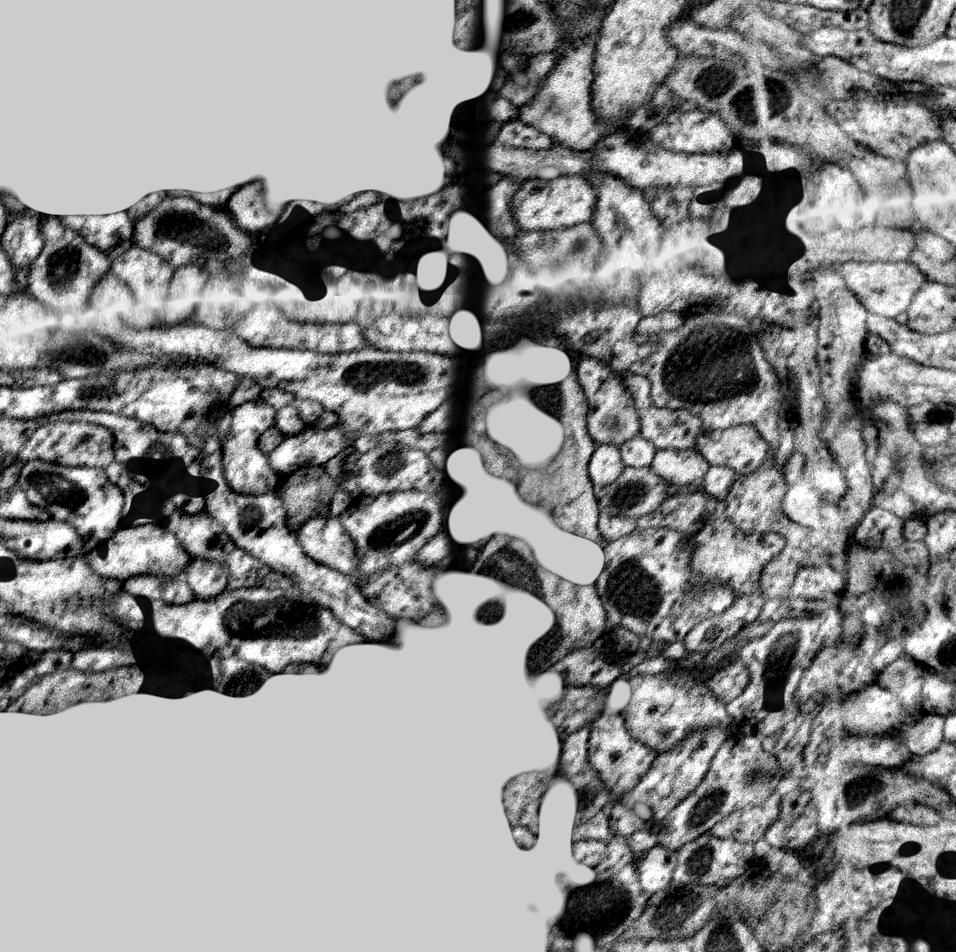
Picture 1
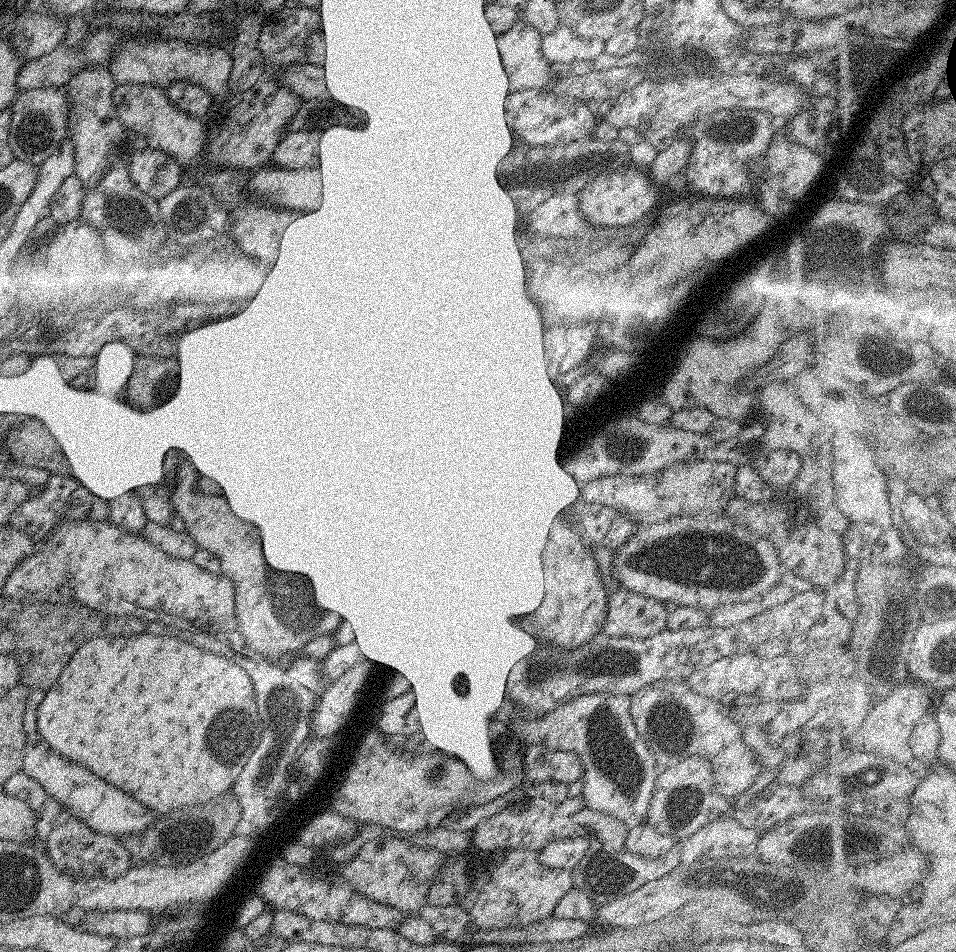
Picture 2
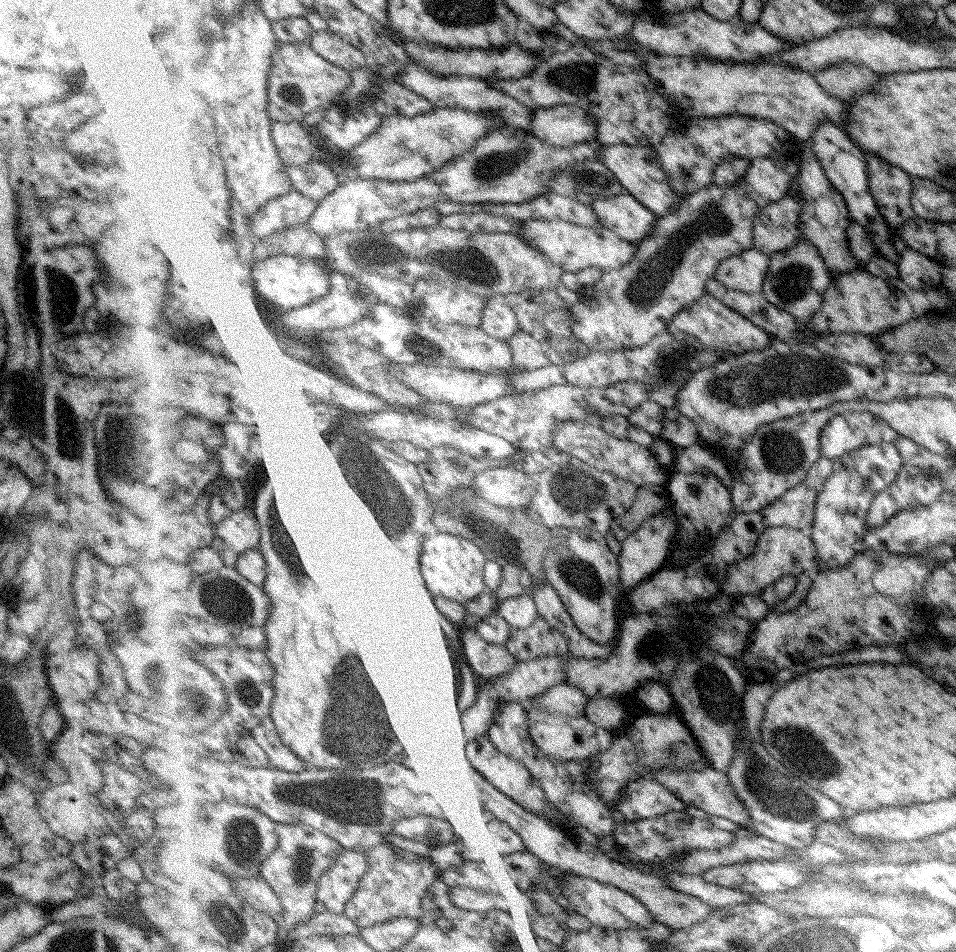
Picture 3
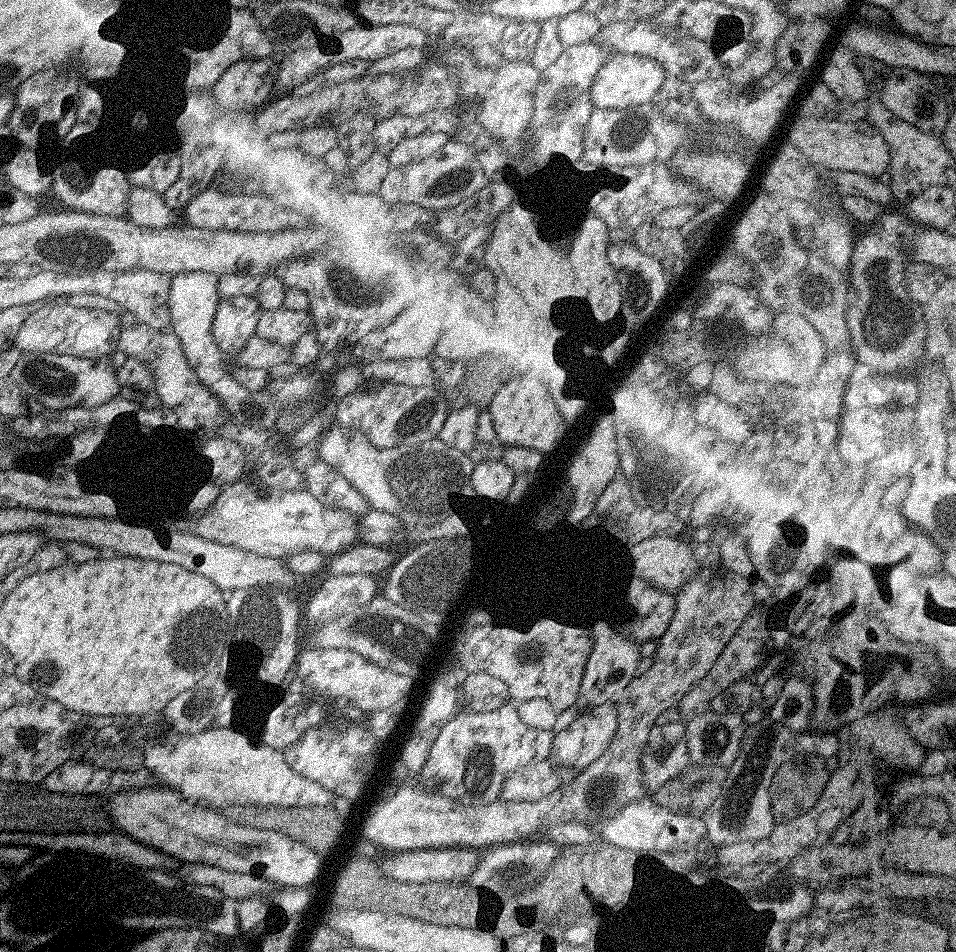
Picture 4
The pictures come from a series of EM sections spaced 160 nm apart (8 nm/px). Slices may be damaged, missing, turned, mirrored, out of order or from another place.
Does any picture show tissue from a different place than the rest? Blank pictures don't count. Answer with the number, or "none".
none

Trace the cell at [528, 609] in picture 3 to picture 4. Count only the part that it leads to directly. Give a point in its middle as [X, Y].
[491, 480]

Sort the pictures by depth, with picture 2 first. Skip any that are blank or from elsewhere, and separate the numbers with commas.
2, 3, 1, 4

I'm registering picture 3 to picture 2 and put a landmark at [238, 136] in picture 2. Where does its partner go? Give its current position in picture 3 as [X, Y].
[683, 196]

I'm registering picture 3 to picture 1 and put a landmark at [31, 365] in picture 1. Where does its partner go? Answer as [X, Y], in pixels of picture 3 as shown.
[896, 347]

